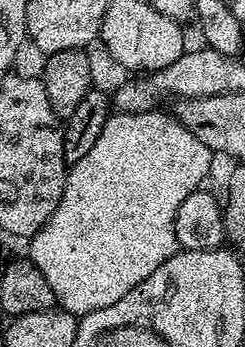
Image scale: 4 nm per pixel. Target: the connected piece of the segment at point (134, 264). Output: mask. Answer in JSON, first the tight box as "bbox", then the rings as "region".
{"bbox":[28,110,215,314],"region":[[[148,110],[142,114],[117,112],[110,116],[87,156],[68,167],[61,202],[49,223],[28,239],[28,260],[51,286],[56,305],[68,314],[90,314],[115,304],[115,300],[123,300],[135,284],[143,284],[163,260],[179,249],[176,212],[181,202],[202,185],[215,155],[203,140],[191,136],[172,113],[161,113]]]}

